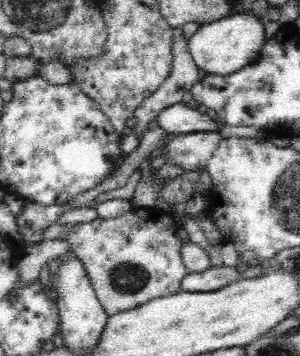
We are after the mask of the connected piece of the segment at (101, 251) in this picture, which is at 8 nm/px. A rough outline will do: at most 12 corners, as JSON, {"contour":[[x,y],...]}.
{"contour":[[173,216],[56,223],[108,318],[178,292]]}

